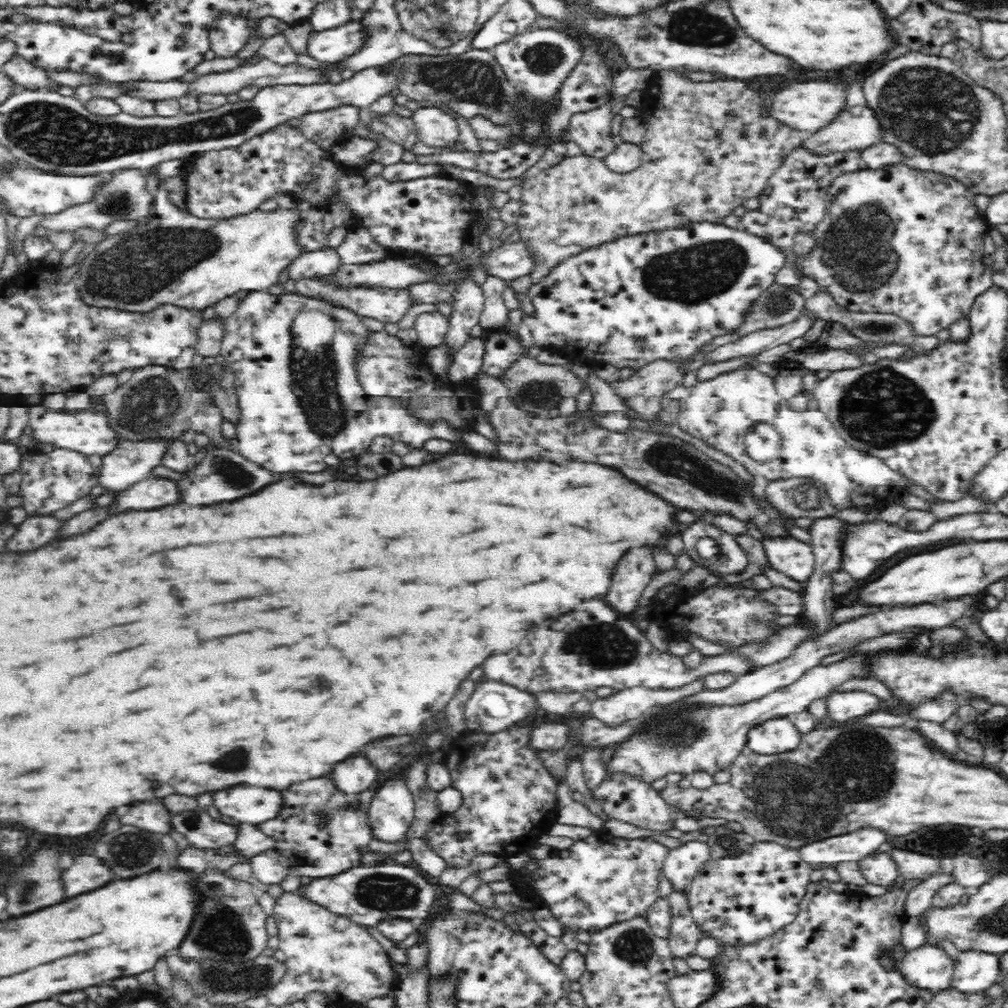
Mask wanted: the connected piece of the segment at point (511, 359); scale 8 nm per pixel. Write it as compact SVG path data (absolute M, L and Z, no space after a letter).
M503 329L485 331L481 338L484 342L484 355L479 372L486 376L501 378L524 353L519 341Z

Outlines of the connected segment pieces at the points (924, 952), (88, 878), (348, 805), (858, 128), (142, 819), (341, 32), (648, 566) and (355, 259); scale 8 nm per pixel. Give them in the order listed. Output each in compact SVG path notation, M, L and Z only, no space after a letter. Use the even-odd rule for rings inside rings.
M926 943L916 950L907 951L897 970L908 986L940 993L951 987L954 966L942 948Z
M82 854L82 858L74 858L74 866L64 872L64 886L68 896L78 896L102 888L114 878L114 870L108 868L102 858L94 858L94 854Z
M320 776L320 778L312 778L306 780L302 786L302 792L294 792L294 800L284 800L284 806L280 810L280 814L272 820L266 820L262 824L258 824L258 828L276 840L276 852L288 858L288 854L292 852L306 852L306 877L324 878L340 874L344 870L350 870L351 867L362 866L360 861L362 854L369 848L370 840L373 839L373 829L370 827L369 815L367 810L361 806L361 801L356 793L346 793L338 790L338 786L334 784L334 780L330 776ZM324 808L325 814L329 815L329 824L320 828L318 816L322 812L316 812Z
M858 81L847 88L846 108L838 114L838 118L825 128L811 133L801 142L801 147L814 156L828 156L832 152L859 151L878 141L882 141L880 130L878 130L878 120L874 118L874 112L868 110L864 94L862 94L862 82Z
M134 802L126 814L120 816L120 824L138 824L150 832L168 832L168 810L158 802Z
M349 20L325 31L312 31L308 40L308 54L318 62L334 64L344 61L362 50L370 38L368 29L360 20Z
M646 544L630 548L628 554L624 554L624 558L618 560L606 594L606 600L616 608L616 611L622 614L628 612L628 617L632 618L632 612L636 612L636 600L642 588L650 582L652 568L652 548Z
M348 227L346 230L346 236L342 240L342 244L335 248L337 255L339 256L340 264L358 264L379 261L386 258L386 250L383 246L380 246L376 241L372 241L371 235L364 227Z

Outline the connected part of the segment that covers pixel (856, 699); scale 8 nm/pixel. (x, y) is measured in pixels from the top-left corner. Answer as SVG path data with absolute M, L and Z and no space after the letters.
M864 691L836 692L826 697L825 703L827 719L848 722L878 710L880 700Z

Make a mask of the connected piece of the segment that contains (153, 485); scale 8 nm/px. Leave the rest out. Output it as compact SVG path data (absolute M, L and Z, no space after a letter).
M148 478L134 484L118 498L118 512L148 510L174 504L182 498L182 488L170 478Z

